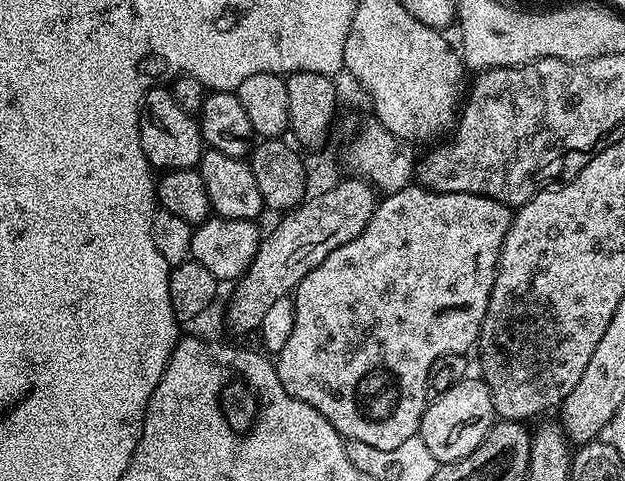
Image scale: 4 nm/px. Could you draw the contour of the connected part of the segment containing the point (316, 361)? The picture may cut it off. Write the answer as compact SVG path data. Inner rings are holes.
M410 185L399 192L384 194L375 204L375 212L357 237L353 241L345 241L317 269L309 273L295 287L293 298L295 301L295 316L293 317L293 333L289 341L285 341L285 349L277 352L274 360L277 377L281 377L281 385L285 385L285 393L297 397L297 401L305 401L305 405L313 405L333 429L342 435L344 440L362 441L364 445L373 445L373 449L397 449L397 445L405 445L405 441L416 438L419 434L423 410L429 402L429 388L427 378L429 369L437 357L445 353L462 355L470 352L476 346L479 330L489 305L489 297L493 293L495 275L499 271L499 254L505 241L505 233L511 224L513 211L506 203L498 203L484 195L473 193L441 193L429 191L422 185Z

